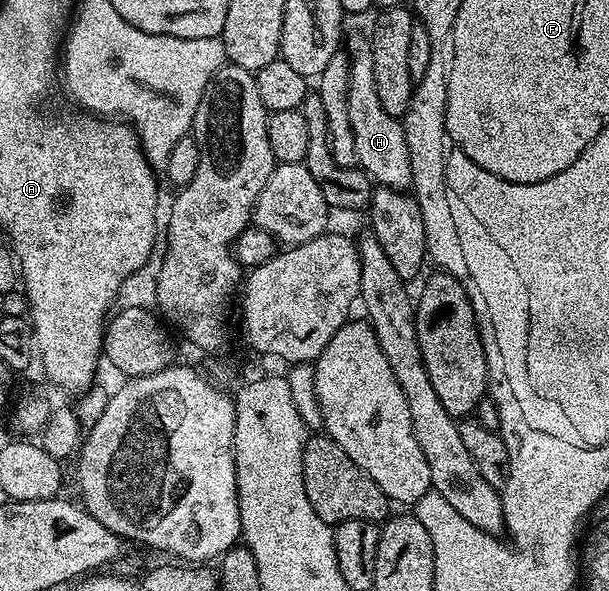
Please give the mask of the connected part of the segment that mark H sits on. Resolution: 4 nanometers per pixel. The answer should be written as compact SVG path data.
M355 32L346 37L345 40L345 51L347 53L347 61L351 69L349 70L349 124L353 130L353 143L357 146L357 164L358 167L362 168L368 176L371 177L372 181L376 185L384 188L392 188L398 192L407 192L412 187L411 182L411 159L409 158L409 146L405 142L405 130L403 129L402 123L396 117L385 114L385 106L381 106L381 100L377 98L377 84L373 82L373 46L371 45L370 39L366 35L363 36L359 32Z

